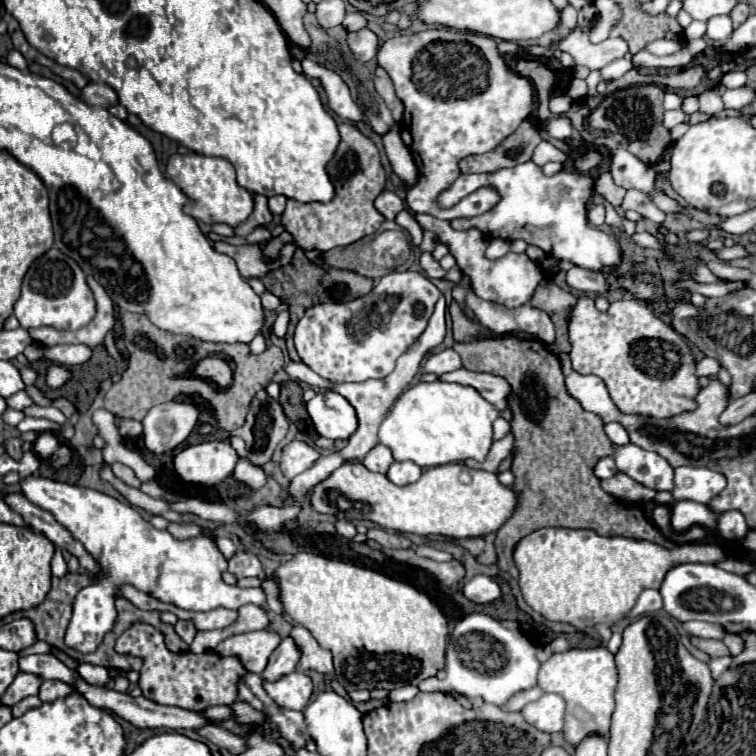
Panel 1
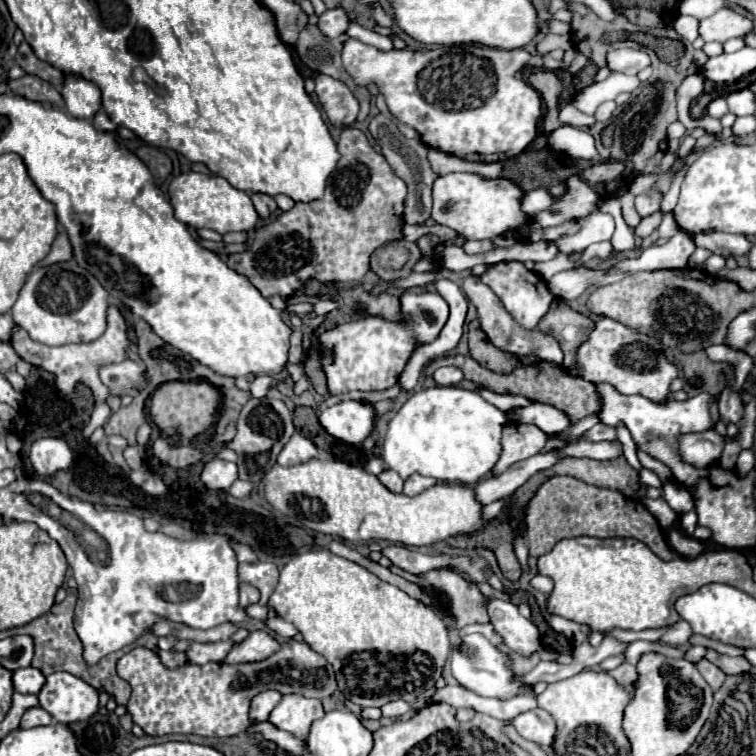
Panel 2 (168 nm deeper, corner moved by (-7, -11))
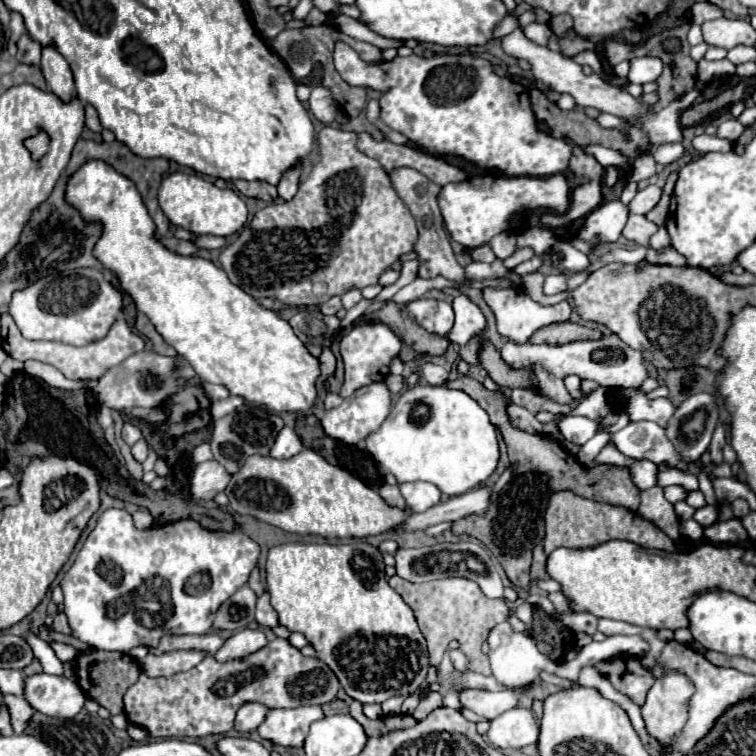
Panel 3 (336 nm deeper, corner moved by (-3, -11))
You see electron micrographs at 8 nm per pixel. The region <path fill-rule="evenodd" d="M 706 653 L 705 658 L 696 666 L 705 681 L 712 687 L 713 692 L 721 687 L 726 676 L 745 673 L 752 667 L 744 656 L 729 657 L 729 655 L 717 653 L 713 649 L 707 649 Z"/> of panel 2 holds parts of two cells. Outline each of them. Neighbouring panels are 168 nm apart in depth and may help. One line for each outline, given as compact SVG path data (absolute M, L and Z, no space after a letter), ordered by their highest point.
M707 649L706 653L704 659L707 659L707 661L721 669L725 673L725 676L745 673L745 671L749 671L749 668L752 667L744 656L729 657L729 655L717 653L713 649Z
M702 659L696 666L697 670L705 678L705 681L712 687L713 692L724 683L724 679L726 679L725 673L713 663L707 661L707 659Z

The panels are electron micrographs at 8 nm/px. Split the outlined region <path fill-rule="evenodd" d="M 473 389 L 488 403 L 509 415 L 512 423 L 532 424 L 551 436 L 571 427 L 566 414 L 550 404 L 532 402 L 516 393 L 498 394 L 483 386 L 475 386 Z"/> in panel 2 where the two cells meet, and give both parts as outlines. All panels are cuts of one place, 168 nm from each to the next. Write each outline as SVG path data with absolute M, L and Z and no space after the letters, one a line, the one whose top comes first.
M475 386L473 389L488 403L495 405L497 409L501 409L504 413L510 409L514 409L514 407L524 407L525 405L530 405L532 403L532 401L529 401L529 399L523 397L523 395L521 396L516 393L498 394L487 389L487 387L484 388L483 386Z
M532 402L524 407L514 407L506 414L509 415L509 421L512 423L532 424L551 436L571 427L566 414L550 404Z

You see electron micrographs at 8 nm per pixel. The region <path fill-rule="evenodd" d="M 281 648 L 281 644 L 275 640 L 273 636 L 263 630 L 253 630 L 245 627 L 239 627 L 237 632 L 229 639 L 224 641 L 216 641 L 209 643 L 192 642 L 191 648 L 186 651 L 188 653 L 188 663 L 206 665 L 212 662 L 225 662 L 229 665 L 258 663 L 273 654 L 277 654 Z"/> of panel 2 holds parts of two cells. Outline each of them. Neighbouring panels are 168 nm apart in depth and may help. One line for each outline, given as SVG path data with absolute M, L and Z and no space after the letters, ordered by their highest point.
M239 627L237 632L229 639L209 643L192 642L188 653L188 663L206 665L212 662L225 662L229 651L236 647L237 643L245 641L249 637L249 629Z
M263 630L250 631L249 637L241 643L237 643L233 647L227 657L225 663L229 665L258 663L273 654L277 654L281 648L281 644L275 640L273 636Z

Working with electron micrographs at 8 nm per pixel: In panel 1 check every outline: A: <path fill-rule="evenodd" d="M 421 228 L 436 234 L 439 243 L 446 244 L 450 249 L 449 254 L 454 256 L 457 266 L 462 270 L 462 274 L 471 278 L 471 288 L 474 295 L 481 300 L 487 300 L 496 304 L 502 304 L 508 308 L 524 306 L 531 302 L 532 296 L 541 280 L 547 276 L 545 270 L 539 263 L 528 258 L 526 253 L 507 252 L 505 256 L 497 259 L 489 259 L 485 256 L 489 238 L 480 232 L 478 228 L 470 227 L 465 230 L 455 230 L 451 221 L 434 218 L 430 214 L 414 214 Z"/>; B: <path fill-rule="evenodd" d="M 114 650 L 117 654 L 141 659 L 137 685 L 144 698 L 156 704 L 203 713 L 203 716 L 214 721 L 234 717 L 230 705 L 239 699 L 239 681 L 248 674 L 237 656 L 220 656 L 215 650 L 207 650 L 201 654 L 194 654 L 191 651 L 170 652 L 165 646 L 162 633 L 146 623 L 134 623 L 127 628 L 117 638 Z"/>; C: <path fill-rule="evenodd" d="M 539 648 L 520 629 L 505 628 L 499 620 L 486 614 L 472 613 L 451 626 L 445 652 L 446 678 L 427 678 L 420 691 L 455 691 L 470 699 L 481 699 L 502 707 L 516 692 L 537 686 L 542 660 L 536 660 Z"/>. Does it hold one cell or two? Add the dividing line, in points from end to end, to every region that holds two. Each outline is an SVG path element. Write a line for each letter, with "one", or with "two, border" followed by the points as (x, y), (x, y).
A: one
B: two, border (229, 706), (227, 704), (212, 705), (202, 712)
C: one

